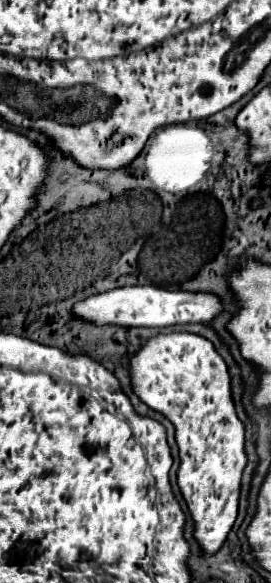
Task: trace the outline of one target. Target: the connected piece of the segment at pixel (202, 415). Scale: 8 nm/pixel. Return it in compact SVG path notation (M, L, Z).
M159 333L131 355L129 377L133 393L145 405L149 405L153 411L163 413L175 425L175 439L181 459L177 469L177 483L195 521L193 537L199 543L203 557L211 557L221 549L227 533L237 519L241 473L247 465L247 455L243 449L245 429L235 413L235 405L231 399L231 379L227 373L227 365L213 349L211 341L207 341L205 337L193 333Z

